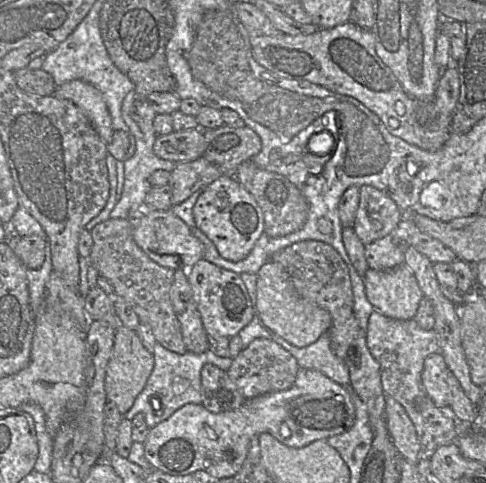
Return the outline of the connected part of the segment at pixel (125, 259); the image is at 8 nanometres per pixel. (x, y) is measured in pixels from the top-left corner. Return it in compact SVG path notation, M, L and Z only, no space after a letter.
M109 218L96 225L91 230L93 245L90 263L113 286L115 296L124 298L132 306L140 322L151 327L158 343L169 351L185 354L188 349L170 298L175 269L163 267L150 259L136 244L133 230L128 219Z

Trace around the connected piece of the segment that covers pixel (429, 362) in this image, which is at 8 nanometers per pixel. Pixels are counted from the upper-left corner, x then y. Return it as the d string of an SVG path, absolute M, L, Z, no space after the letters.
M440 352L429 355L424 360L421 374L422 384L436 407L449 411L450 391L447 378L450 371Z

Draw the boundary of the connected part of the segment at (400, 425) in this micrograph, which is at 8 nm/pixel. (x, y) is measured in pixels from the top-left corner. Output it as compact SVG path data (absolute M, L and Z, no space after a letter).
M386 396L385 402L387 429L396 450L401 458L417 465L422 455L422 446L411 419L394 398Z

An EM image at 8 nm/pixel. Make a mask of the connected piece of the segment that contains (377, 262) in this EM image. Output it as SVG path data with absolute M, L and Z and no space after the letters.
M391 234L365 245L364 254L372 270L383 271L404 265L404 253L392 241Z

